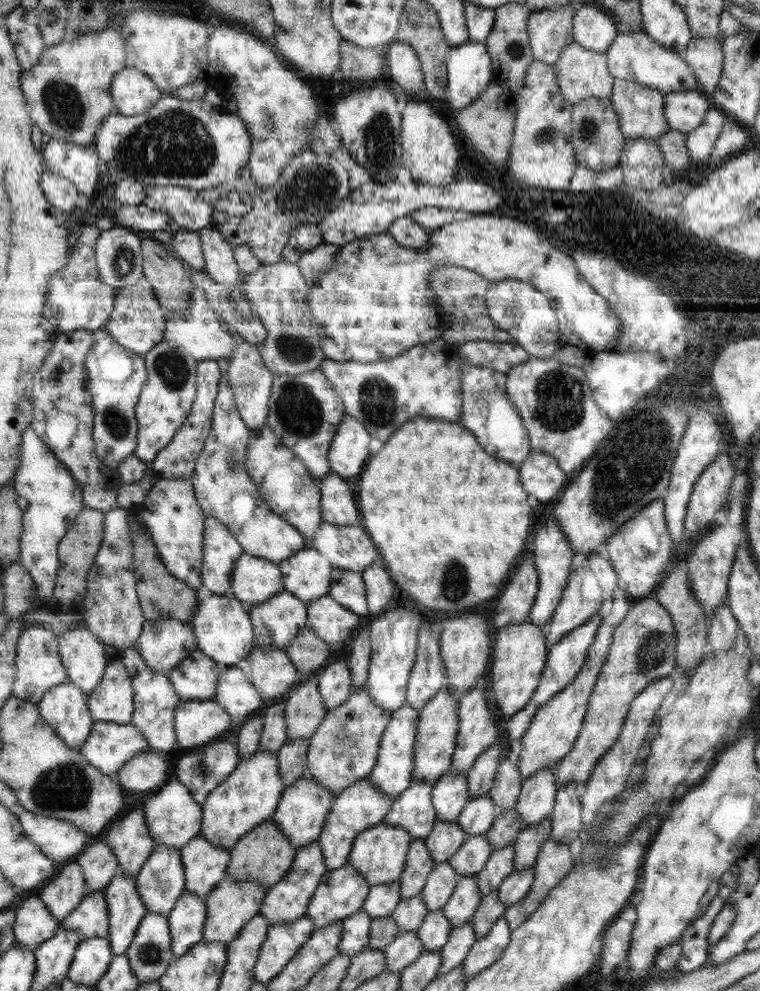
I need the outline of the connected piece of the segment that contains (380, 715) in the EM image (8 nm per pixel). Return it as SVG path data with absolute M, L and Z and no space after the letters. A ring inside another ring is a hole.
M365 688L350 693L340 706L327 711L316 733L309 738L307 776L334 796L366 779L376 766L380 740L392 714L392 710L376 706Z

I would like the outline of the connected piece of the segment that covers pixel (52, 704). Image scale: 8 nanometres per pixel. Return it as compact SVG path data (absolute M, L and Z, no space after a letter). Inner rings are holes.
M70 680L48 689L37 702L40 717L48 723L64 745L79 749L90 735L93 720L87 696Z

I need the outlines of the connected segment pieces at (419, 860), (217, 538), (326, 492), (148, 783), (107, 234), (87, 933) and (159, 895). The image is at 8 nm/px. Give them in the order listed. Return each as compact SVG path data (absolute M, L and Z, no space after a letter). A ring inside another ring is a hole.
M414 838L409 844L406 868L399 878L399 891L402 898L418 896L426 884L428 875L434 871L436 863L426 848L424 838Z
M204 516L204 520L201 581L210 592L227 596L231 594L234 565L243 550L224 523L214 517Z
M331 472L317 481L321 496L321 518L338 526L360 523L359 504L348 483L339 474Z
M148 750L128 760L114 778L124 790L156 793L167 784L168 768L156 751Z
M124 227L100 231L96 242L98 279L117 290L136 285L143 277L141 242L135 231Z
M103 890L90 892L62 922L64 928L80 935L80 940L107 938L108 907Z
M158 842L135 881L138 894L149 912L167 916L185 891L182 849Z

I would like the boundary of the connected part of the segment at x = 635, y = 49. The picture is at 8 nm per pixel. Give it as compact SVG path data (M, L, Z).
M620 31L605 50L607 67L609 73L615 79L626 79L644 84L658 92L679 93L684 91L696 91L699 84L696 75L680 53L668 50L652 37L641 31L623 32Z

